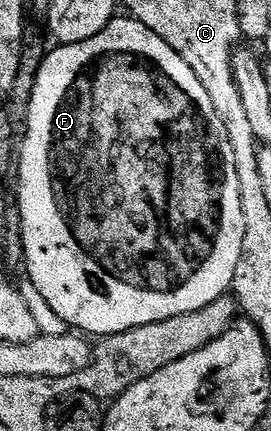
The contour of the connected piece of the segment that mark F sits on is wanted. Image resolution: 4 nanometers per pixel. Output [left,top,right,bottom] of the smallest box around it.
[18,18,244,338]

